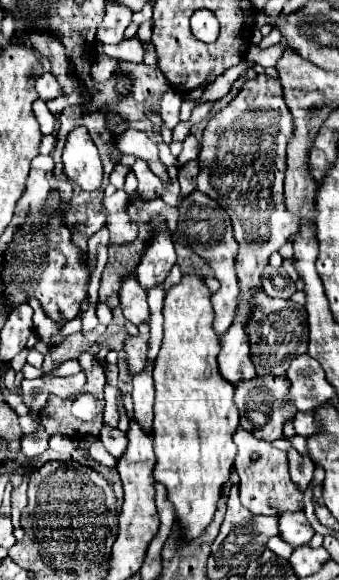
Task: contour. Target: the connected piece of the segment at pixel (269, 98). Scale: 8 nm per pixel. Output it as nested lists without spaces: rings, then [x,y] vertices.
[[[259,75],[247,81],[241,93],[223,111],[213,113],[199,151],[199,191],[215,199],[229,213],[233,235],[239,243],[235,271],[241,289],[241,303],[233,325],[221,337],[221,353],[217,359],[221,375],[233,385],[257,375],[249,355],[247,335],[247,321],[255,311],[253,293],[255,289],[261,289],[261,273],[269,261],[269,255],[279,251],[297,231],[297,217],[285,211],[283,197],[285,147],[291,135],[293,117],[283,101],[283,89],[279,81],[275,77]]]

